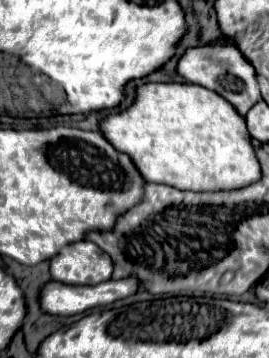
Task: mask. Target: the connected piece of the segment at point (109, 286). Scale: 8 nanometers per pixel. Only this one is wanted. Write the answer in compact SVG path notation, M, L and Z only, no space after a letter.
M108 280L96 286L68 286L62 282L48 282L42 288L40 304L42 310L48 314L58 316L74 316L82 314L90 308L108 306L116 300L124 300L136 294L138 280Z

